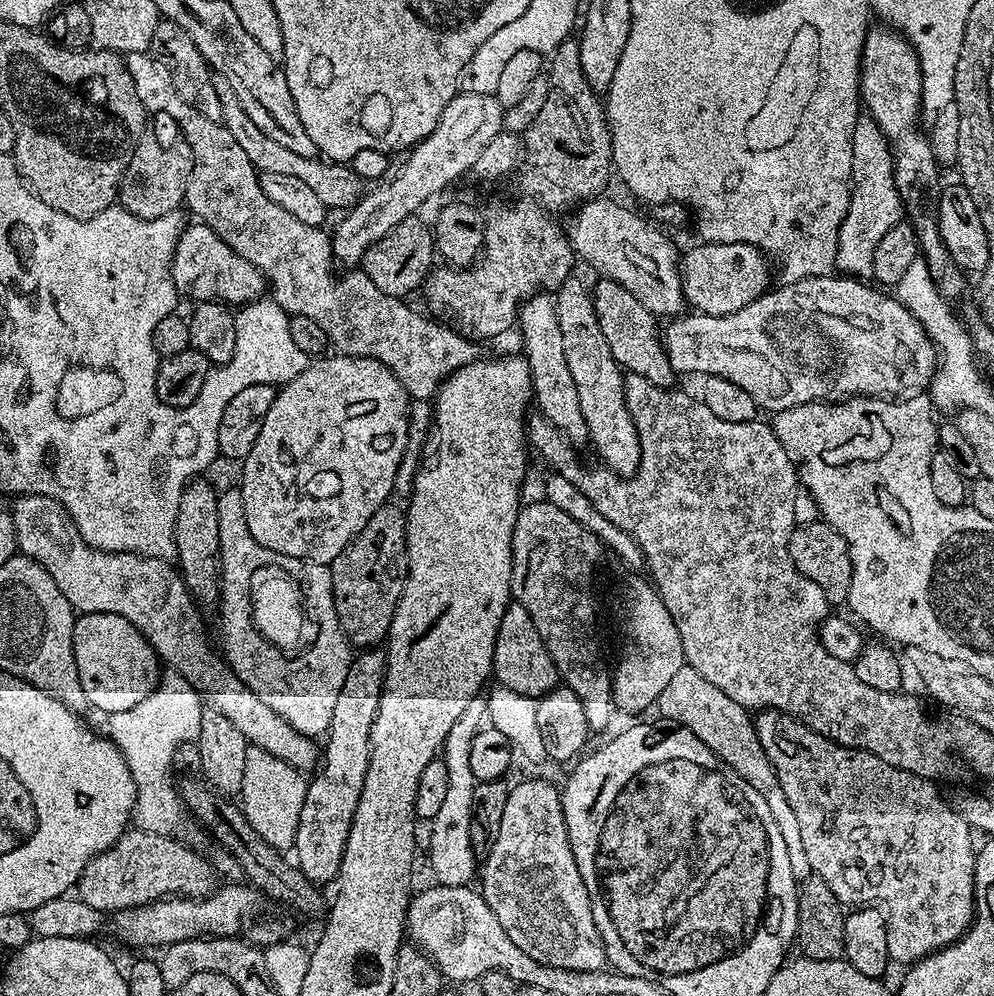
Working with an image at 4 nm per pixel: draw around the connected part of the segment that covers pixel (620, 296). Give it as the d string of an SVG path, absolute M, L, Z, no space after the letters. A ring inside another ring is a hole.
M597 279L591 285L592 305L598 318L598 326L602 330L606 343L610 345L610 354L619 362L625 373L633 372L638 378L646 378L646 382L654 382L654 386L671 389L674 373L670 366L670 358L664 349L664 341L658 331L657 317L653 316L626 286L613 280Z

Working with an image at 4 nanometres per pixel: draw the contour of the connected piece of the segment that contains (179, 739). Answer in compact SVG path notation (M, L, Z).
M168 674L157 684L156 689L138 706L130 710L111 713L107 717L107 739L111 740L122 754L130 769L130 778L135 776L164 776L164 786L174 782L172 759L179 744L191 744L200 735L202 700L195 688L190 687L180 676Z

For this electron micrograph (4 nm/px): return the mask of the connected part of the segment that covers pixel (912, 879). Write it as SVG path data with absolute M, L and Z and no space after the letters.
M764 710L755 717L756 733L762 742L762 746L766 750L766 754L770 758L770 762L774 766L774 774L778 778L778 782L782 786L782 791L786 794L786 799L790 802L790 810L794 810L798 821L798 827L802 834L802 843L806 850L806 858L812 867L812 874L819 876L820 879L826 879L826 856L840 856L840 842L850 842L850 832L856 832L864 826L870 826L872 820L876 820L876 828L884 828L884 822L904 822L904 896L901 900L908 900L908 914L916 916L916 932L914 938L908 938L904 934L904 903L898 901L896 912L894 912L894 926L888 926L888 955L893 961L908 960L907 962L915 962L923 960L926 956L931 956L933 952L940 951L947 944L952 944L967 932L968 927L972 924L972 917L976 914L976 886L974 880L974 866L976 865L977 841L972 841L974 837L973 829L964 821L963 811L951 808L944 801L944 796L935 788L931 779L923 776L915 776L901 768L890 766L890 762L882 762L882 758L878 758L874 754L864 751L862 748L843 748L841 744L837 744L835 740L829 740L827 736L818 734L814 730L810 730L810 726L806 726L800 720L794 720L790 716L783 715L775 710Z

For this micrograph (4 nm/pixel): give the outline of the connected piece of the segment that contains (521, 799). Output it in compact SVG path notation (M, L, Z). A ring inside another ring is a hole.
M524 780L509 787L506 810L502 810L502 826L498 826L498 838L482 864L482 895L490 910L494 910L494 918L502 922L502 930L506 930L510 942L539 964L579 972L598 972L606 964L604 943L594 922L586 882L582 882L574 850L568 841L560 793L561 789L557 785L555 788L548 780Z

